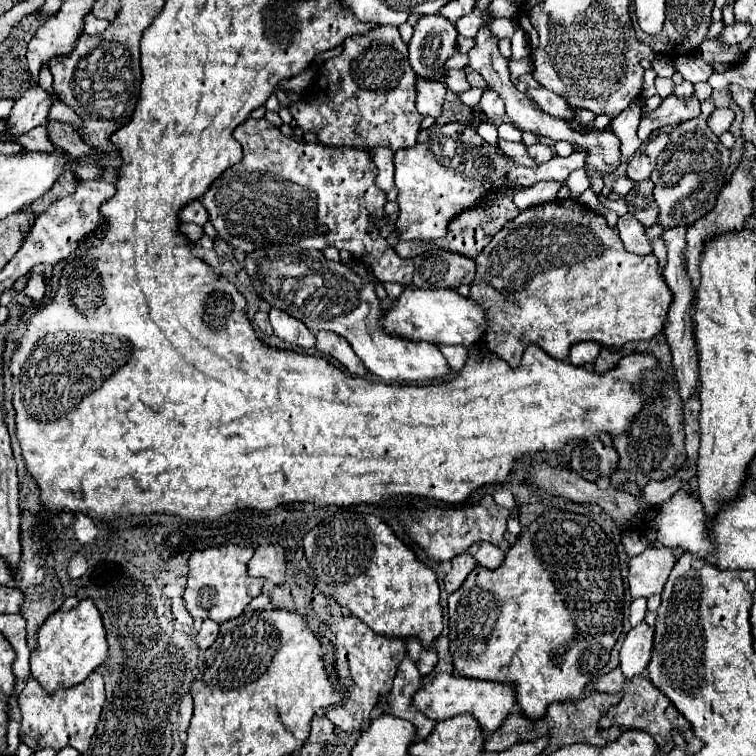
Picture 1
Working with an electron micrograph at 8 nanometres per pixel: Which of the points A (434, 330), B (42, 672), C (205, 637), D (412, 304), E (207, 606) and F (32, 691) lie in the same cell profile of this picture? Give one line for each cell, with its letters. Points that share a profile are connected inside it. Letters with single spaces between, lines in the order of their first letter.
A D
B
C
E
F

